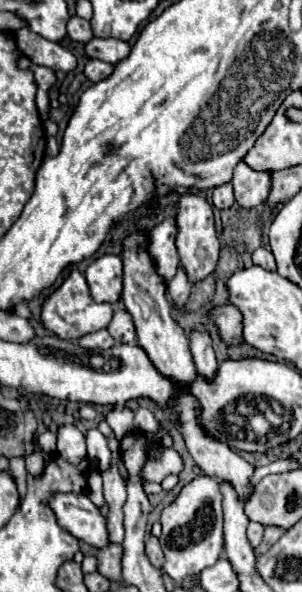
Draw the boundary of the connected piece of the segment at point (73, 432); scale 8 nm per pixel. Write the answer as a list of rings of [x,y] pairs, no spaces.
[[[64,425],[58,429],[58,453],[72,465],[86,459],[84,435],[74,425]]]

